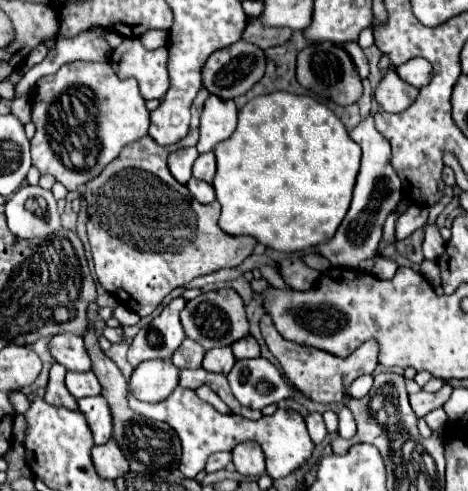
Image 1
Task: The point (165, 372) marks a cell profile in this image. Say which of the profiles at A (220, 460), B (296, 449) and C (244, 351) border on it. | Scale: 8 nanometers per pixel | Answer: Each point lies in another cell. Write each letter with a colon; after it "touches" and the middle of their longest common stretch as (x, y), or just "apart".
A: apart
B: touches (152, 402)
C: apart

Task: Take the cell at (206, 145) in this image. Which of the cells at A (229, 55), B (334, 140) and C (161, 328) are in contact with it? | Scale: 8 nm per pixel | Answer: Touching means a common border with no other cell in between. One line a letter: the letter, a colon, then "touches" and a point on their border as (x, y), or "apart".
A: touches (222, 97)
B: touches (231, 134)
C: apart

